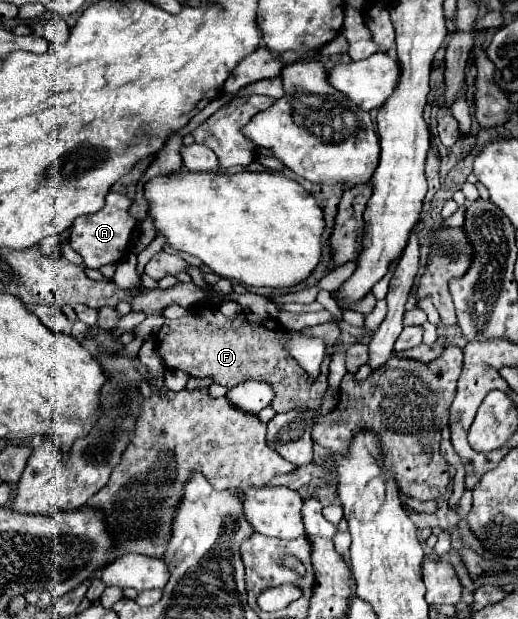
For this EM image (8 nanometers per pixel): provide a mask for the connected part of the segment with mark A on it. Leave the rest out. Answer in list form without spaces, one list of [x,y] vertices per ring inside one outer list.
[[[110,193],[106,197],[106,205],[92,215],[84,215],[80,219],[74,221],[72,225],[72,233],[70,233],[70,245],[76,253],[82,255],[86,267],[90,269],[100,269],[102,265],[108,263],[118,263],[130,249],[130,241],[134,235],[134,227],[136,227],[136,219],[128,213],[132,205],[132,199],[120,193]]]

